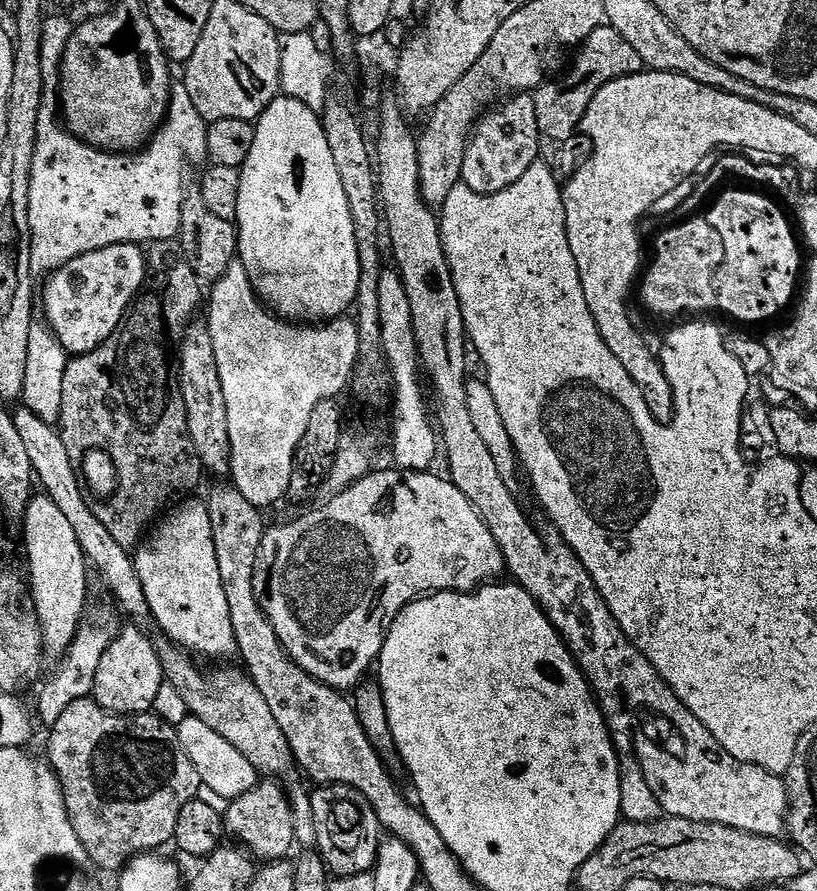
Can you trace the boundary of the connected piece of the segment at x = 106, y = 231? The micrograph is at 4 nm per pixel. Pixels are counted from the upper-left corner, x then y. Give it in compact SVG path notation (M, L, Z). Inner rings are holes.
M173 83L168 102L168 115L156 135L145 147L127 154L91 148L79 136L73 136L61 127L57 113L55 116L50 108L45 106L40 110L38 138L30 170L28 225L32 239L30 262L33 273L51 274L82 254L90 254L94 250L102 250L115 244L144 246L161 234L168 238L179 237L180 211L186 191L184 171L188 168L188 160L203 161L208 155L208 124L198 114L184 83Z

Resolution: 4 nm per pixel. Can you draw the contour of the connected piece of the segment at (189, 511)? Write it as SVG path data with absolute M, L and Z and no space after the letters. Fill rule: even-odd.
M188 498L177 503L147 533L146 539L135 549L134 580L144 591L144 600L148 603L151 619L153 621L156 619L157 626L172 639L169 641L173 645L179 646L189 653L197 652L197 654L192 653L197 657L209 656L212 660L232 662L230 660L235 661L239 657L240 651L234 638L233 627L230 626L230 608L226 602L222 576L218 574L218 558L214 554L214 534L210 526L210 514L207 503L203 499L192 499L196 498Z

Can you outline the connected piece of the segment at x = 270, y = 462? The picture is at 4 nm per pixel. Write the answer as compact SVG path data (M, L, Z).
M233 262L222 274L222 278L211 285L212 301L208 304L208 317L206 323L210 330L210 338L214 338L214 358L218 360L218 378L222 378L222 394L226 394L226 414L230 422L230 454L232 455L232 466L230 469L230 480L237 490L250 502L261 510L267 510L271 504L276 504L287 497L290 486L290 474L294 466L294 458L298 450L298 442L302 442L302 434L306 434L306 426L310 422L310 414L314 406L323 400L337 399L344 387L349 387L354 376L354 369L360 362L360 332L356 328L356 321L352 318L337 318L323 326L297 326L295 323L281 320L273 314L262 303L256 291L252 289L250 278L246 274L246 266L239 262Z

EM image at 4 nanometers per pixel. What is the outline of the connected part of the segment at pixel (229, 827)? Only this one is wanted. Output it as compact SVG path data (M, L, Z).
M272 782L257 783L255 788L246 794L235 797L228 809L222 812L222 828L225 833L237 836L239 843L257 861L271 862L282 860L289 855L288 851L297 843L298 828L289 805L280 796L279 790Z

